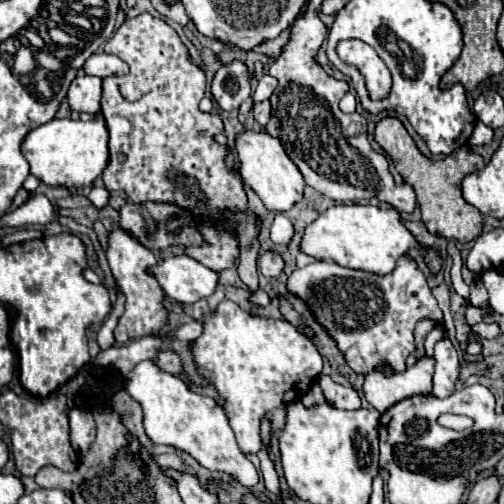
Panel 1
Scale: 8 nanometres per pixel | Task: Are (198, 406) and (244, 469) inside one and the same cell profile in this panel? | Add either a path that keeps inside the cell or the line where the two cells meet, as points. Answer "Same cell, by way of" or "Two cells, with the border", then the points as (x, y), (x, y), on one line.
Same cell, by way of (220, 443), (244, 466)

